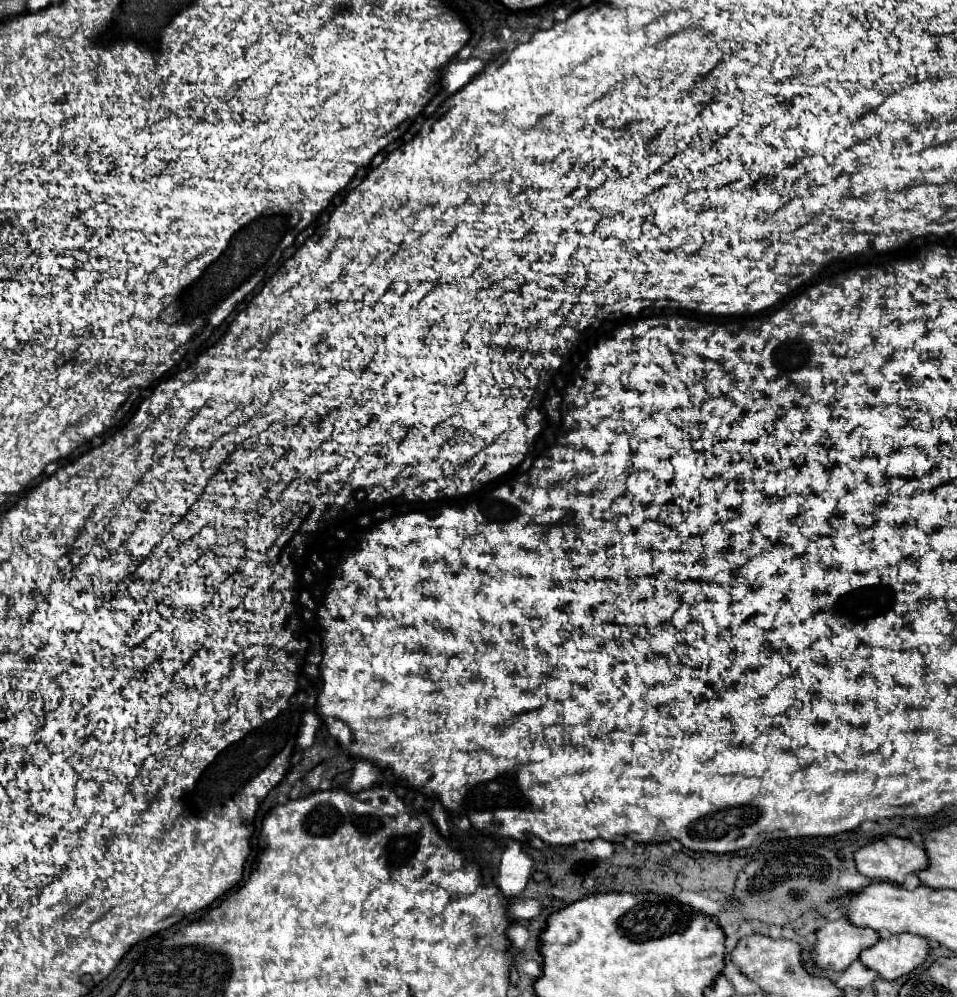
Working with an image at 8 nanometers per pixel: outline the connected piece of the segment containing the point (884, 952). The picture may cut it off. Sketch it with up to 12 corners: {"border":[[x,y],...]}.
{"border":[[885,935],[861,961],[887,981],[921,967],[925,937]]}

